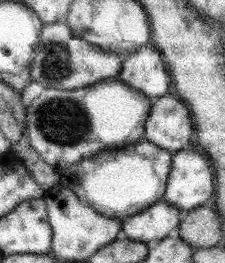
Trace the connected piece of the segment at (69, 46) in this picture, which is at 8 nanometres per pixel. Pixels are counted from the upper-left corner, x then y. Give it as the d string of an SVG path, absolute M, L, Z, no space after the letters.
M43 23L40 42L37 43L30 66L30 77L34 82L42 84L45 89L80 89L116 76L124 60L120 60L116 54L102 50L82 38L76 38L67 24Z

